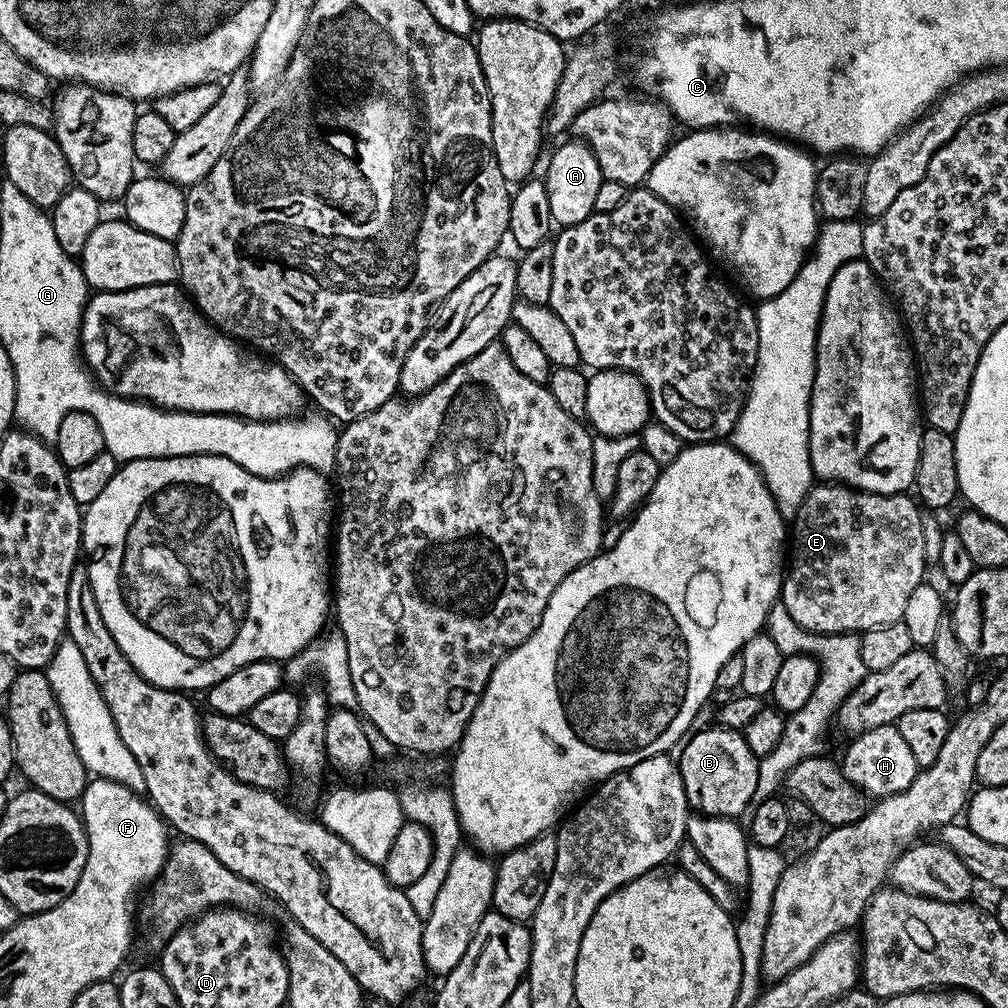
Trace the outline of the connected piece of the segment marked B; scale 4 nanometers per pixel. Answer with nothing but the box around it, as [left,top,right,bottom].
[678,727,761,818]

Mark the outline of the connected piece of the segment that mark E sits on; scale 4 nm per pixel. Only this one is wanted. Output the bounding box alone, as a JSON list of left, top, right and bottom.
[779,482,926,634]

